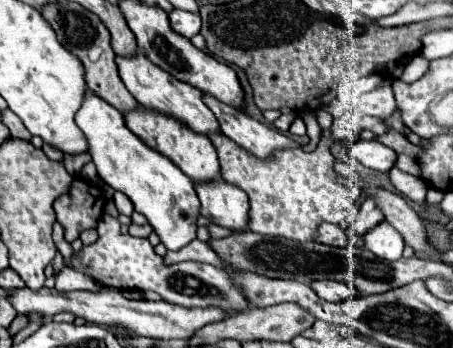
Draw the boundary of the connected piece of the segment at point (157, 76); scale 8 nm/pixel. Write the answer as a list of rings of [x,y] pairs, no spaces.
[[[136,52],[134,56],[116,56],[116,66],[118,66],[122,82],[126,84],[130,94],[138,100],[140,106],[170,114],[170,116],[182,120],[186,126],[190,126],[194,132],[200,132],[200,134],[220,132],[214,114],[210,112],[210,108],[200,98],[202,92],[198,92],[194,86],[190,86],[186,82],[180,82],[180,80],[172,78],[168,72],[154,66],[144,54]]]

